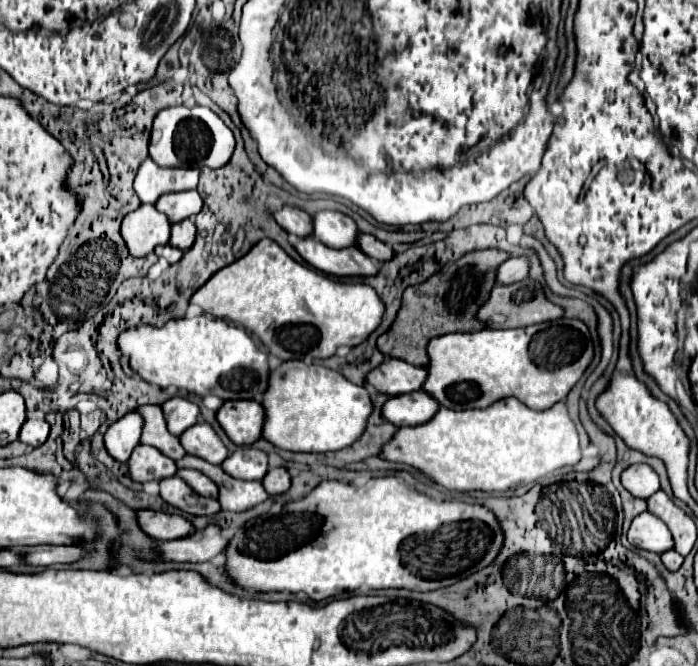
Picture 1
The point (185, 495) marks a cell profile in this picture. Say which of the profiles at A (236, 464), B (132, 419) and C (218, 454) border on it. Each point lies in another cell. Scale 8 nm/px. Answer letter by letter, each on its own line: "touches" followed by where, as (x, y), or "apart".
A: apart
B: apart
C: apart

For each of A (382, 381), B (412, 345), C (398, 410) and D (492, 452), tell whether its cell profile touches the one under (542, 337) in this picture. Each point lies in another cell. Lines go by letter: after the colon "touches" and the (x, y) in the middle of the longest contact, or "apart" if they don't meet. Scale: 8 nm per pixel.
A: touches (426, 378)
B: touches (445, 334)
C: touches (431, 397)
D: touches (499, 400)

